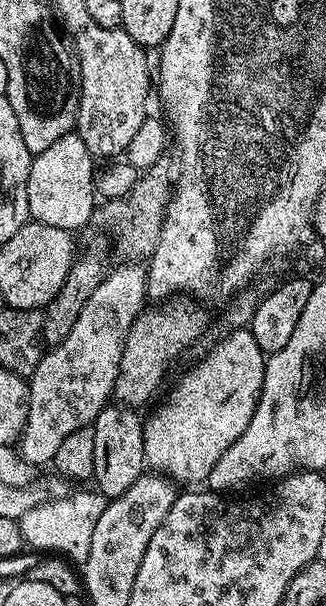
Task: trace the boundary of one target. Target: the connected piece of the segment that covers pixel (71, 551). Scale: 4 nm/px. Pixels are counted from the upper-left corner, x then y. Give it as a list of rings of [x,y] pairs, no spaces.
[[[77,492],[62,498],[53,498],[44,504],[27,510],[20,518],[22,538],[30,548],[38,548],[41,554],[60,554],[73,562],[84,562],[91,550],[91,534],[95,531],[95,522],[103,514],[107,500],[100,492]]]

